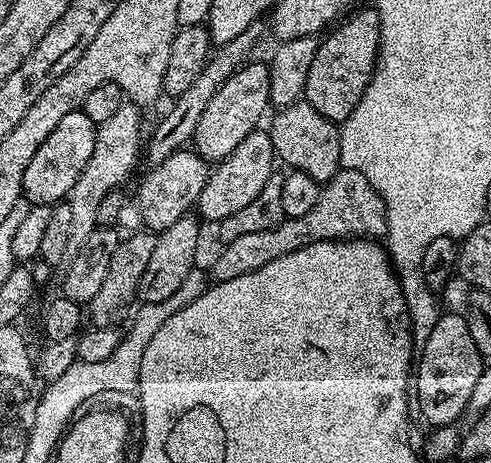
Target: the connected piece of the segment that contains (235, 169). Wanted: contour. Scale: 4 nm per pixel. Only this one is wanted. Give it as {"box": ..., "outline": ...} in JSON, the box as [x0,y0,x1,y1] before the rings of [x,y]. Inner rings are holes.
{"box":[195,131,277,223],"outline":[[[257,131],[246,135],[246,139],[242,139],[242,143],[238,143],[238,147],[234,147],[234,151],[230,151],[230,155],[226,155],[226,159],[209,172],[206,187],[202,187],[202,195],[195,204],[195,208],[200,209],[199,216],[205,222],[219,223],[226,219],[226,215],[242,211],[242,207],[247,207],[252,200],[258,199],[258,195],[262,195],[262,187],[266,187],[266,179],[270,179],[274,171],[275,165],[272,164],[277,164],[277,161],[271,132]]]}

